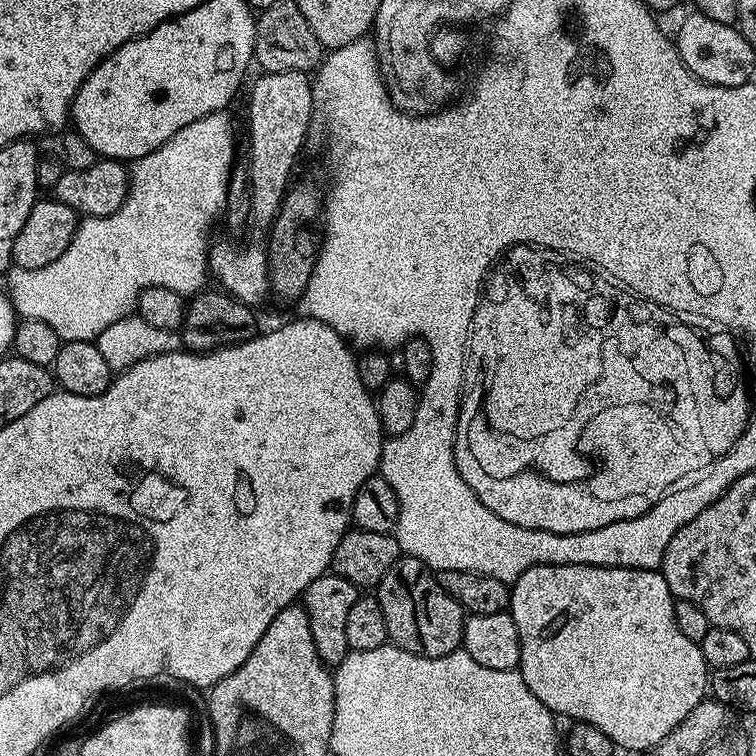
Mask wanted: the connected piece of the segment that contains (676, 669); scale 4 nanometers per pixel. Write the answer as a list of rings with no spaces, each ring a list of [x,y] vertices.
[[[543,564],[542,566],[534,566],[530,570],[526,570],[518,579],[516,583],[510,588],[510,615],[514,626],[518,630],[518,638],[520,639],[520,663],[518,671],[522,674],[522,678],[526,682],[526,686],[530,686],[530,690],[534,694],[534,698],[538,698],[538,702],[542,702],[548,707],[557,717],[569,716],[569,721],[579,722],[582,724],[589,724],[590,726],[598,726],[598,730],[602,730],[602,734],[606,734],[606,738],[610,738],[612,743],[616,745],[617,749],[628,752],[644,752],[656,748],[658,742],[662,742],[662,738],[666,738],[674,730],[674,726],[678,726],[678,722],[682,722],[682,718],[686,718],[686,714],[690,710],[694,710],[694,706],[698,706],[698,702],[705,699],[706,693],[710,688],[710,669],[708,664],[702,658],[702,650],[699,644],[690,642],[690,638],[682,635],[682,630],[678,630],[678,622],[674,622],[674,606],[676,600],[672,595],[670,586],[666,586],[666,578],[659,570],[650,568],[603,568],[602,566],[570,566],[569,564]]]

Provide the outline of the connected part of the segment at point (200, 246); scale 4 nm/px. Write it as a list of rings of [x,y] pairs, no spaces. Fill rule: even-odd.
[[[227,111],[206,114],[206,118],[198,118],[198,122],[190,122],[190,126],[182,126],[182,130],[178,130],[178,134],[174,134],[174,138],[170,138],[158,150],[154,150],[150,154],[146,154],[135,161],[130,168],[128,197],[124,205],[118,210],[114,210],[114,214],[110,214],[109,216],[89,216],[81,219],[79,223],[77,223],[76,234],[70,246],[68,246],[62,254],[62,258],[54,258],[54,262],[50,262],[50,266],[42,266],[38,270],[26,270],[25,268],[13,267],[6,276],[6,279],[8,279],[6,291],[8,295],[12,297],[12,304],[15,305],[17,313],[25,320],[46,322],[46,326],[50,326],[50,330],[54,330],[59,334],[61,341],[96,340],[99,350],[102,353],[102,358],[106,359],[106,364],[110,366],[114,372],[124,371],[148,356],[157,356],[162,353],[179,351],[183,345],[183,340],[179,332],[159,329],[158,326],[151,325],[150,322],[146,322],[146,320],[142,319],[138,314],[133,313],[137,311],[140,303],[140,295],[142,295],[147,288],[166,286],[166,290],[174,290],[181,294],[195,294],[205,287],[204,279],[209,279],[208,249],[210,247],[210,239],[208,240],[208,235],[211,234],[212,227],[215,226],[216,220],[218,224],[222,213],[225,211],[231,166],[238,157],[238,151],[236,151],[236,136],[232,133],[232,120],[228,115],[229,113]]]

